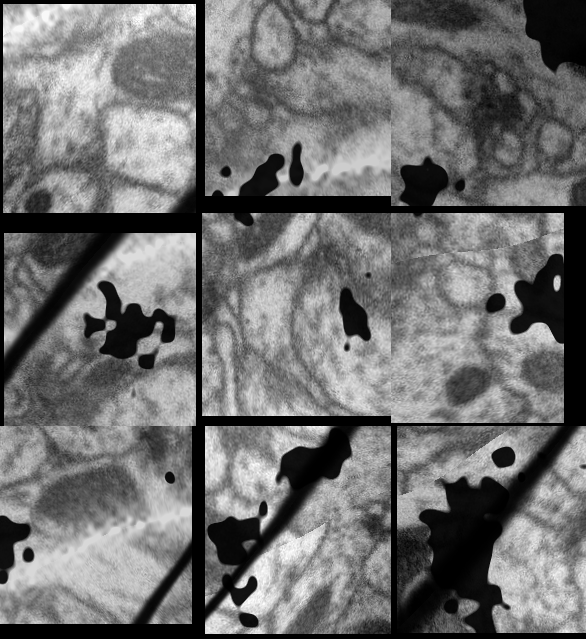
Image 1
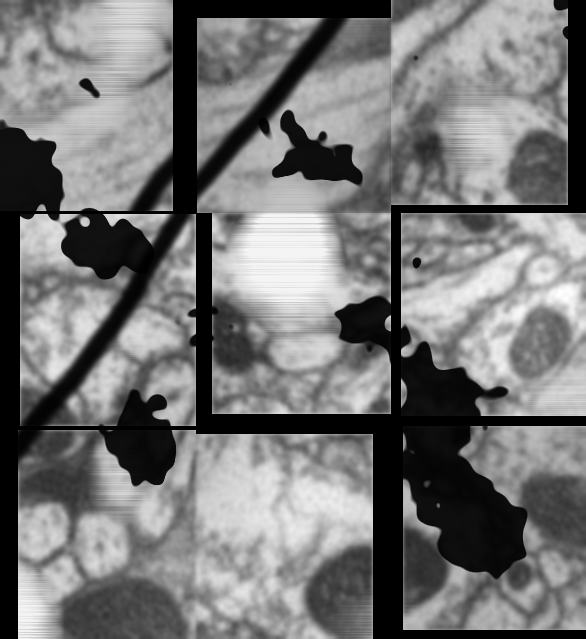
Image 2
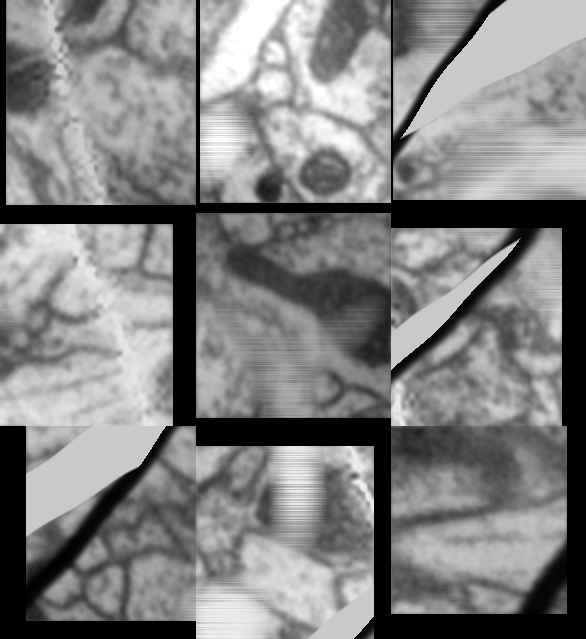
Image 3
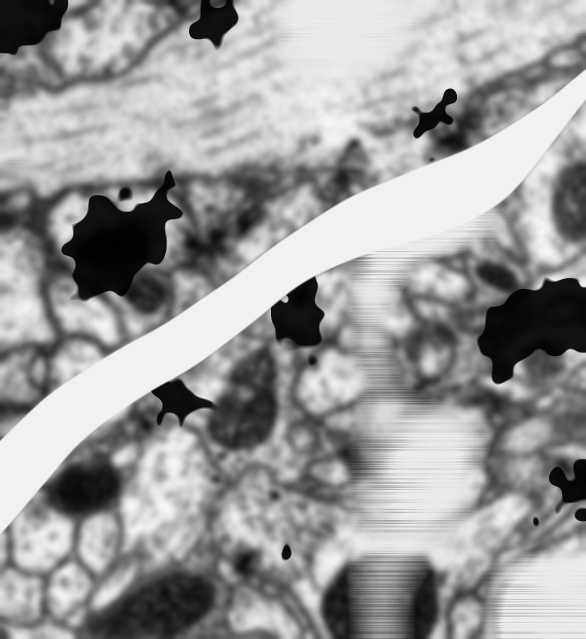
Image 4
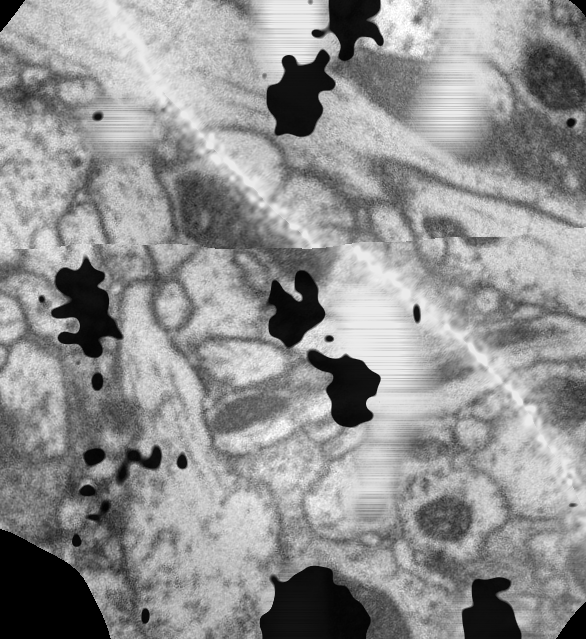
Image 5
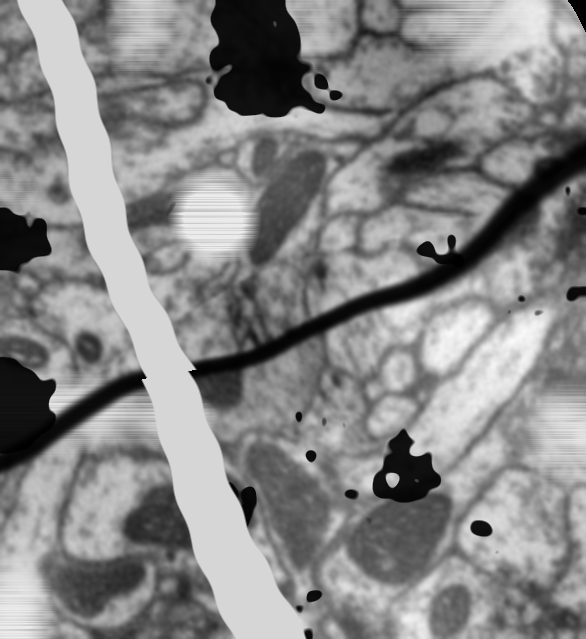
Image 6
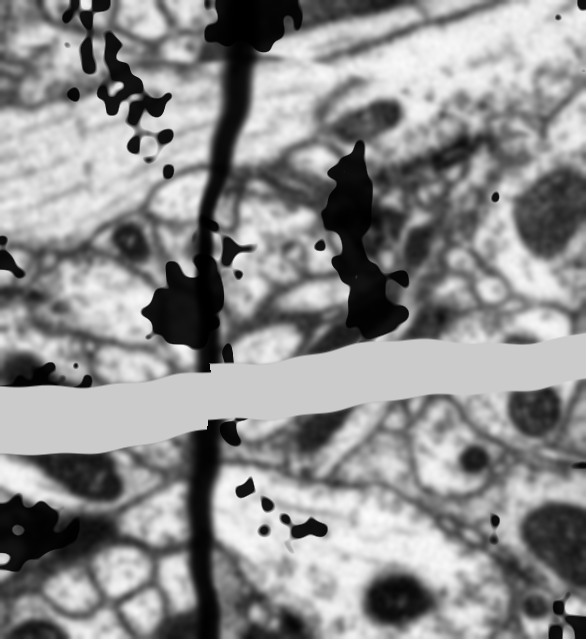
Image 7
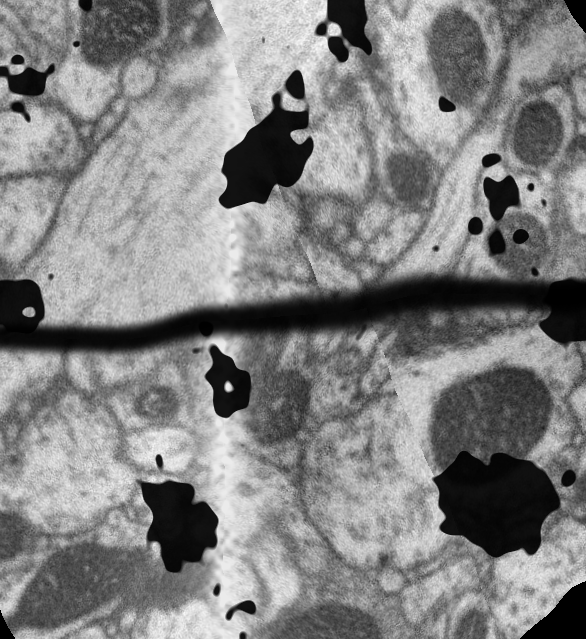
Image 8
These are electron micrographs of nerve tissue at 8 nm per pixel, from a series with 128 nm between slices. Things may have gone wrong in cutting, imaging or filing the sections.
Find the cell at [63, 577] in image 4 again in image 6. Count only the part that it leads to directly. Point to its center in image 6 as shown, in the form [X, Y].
[380, 11]

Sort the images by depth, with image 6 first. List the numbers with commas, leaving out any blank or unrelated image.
6, 1, 3, 5, 7, 2, 8, 4

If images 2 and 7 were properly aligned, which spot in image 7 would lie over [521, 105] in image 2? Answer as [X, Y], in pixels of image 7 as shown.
[519, 117]

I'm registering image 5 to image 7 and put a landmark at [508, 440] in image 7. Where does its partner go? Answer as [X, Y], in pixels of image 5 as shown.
[405, 520]

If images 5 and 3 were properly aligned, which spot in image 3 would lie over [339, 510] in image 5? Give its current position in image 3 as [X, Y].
[245, 221]

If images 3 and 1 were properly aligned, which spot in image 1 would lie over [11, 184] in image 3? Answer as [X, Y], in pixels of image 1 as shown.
[547, 561]

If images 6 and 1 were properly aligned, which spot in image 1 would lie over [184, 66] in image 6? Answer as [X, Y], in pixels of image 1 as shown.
[293, 382]

